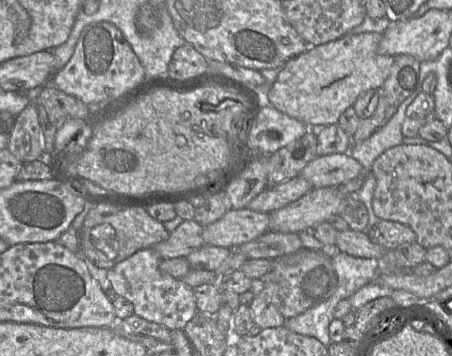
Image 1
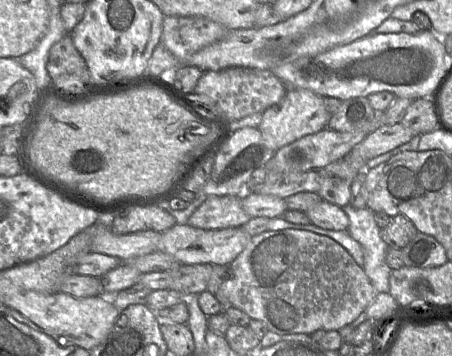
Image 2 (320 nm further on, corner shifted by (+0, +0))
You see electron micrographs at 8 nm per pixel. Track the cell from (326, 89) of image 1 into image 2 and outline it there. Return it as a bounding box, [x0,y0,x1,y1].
[259,88,331,150]

